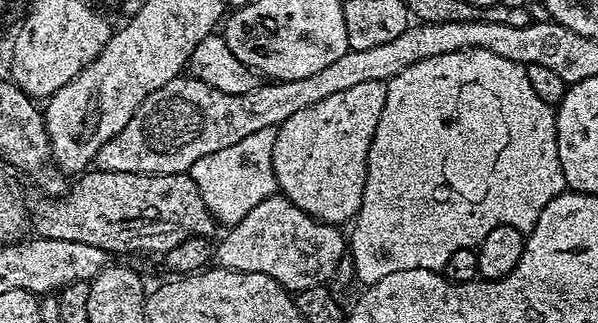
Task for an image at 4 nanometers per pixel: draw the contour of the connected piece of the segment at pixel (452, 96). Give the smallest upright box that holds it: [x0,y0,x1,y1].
[350,47,566,285]

